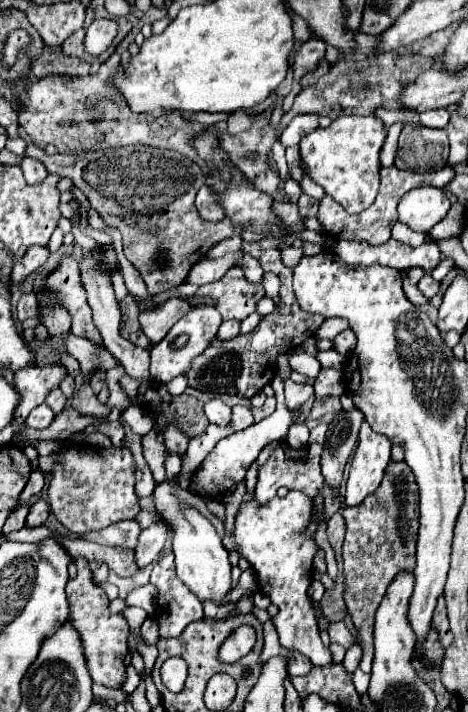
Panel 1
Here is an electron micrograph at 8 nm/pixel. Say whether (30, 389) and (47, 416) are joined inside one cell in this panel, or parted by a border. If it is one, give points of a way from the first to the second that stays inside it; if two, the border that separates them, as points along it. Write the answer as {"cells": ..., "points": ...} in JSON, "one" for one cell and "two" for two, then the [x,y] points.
{"cells":"two","points":[[25,422],[25,419],[29,416],[29,413],[33,409],[35,409],[35,407],[38,407],[39,405],[42,405],[45,402]]}

